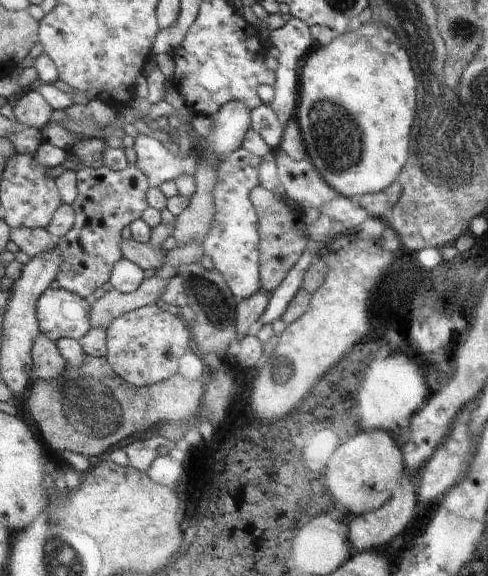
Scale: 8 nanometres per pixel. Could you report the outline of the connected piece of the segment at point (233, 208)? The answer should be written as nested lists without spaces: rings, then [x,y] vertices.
[[[240,148],[226,156],[218,170],[218,182],[214,188],[214,222],[204,239],[205,255],[213,261],[214,268],[224,275],[238,302],[252,298],[261,287],[259,214],[251,199],[251,192],[260,186],[258,166],[265,157],[256,156]]]

